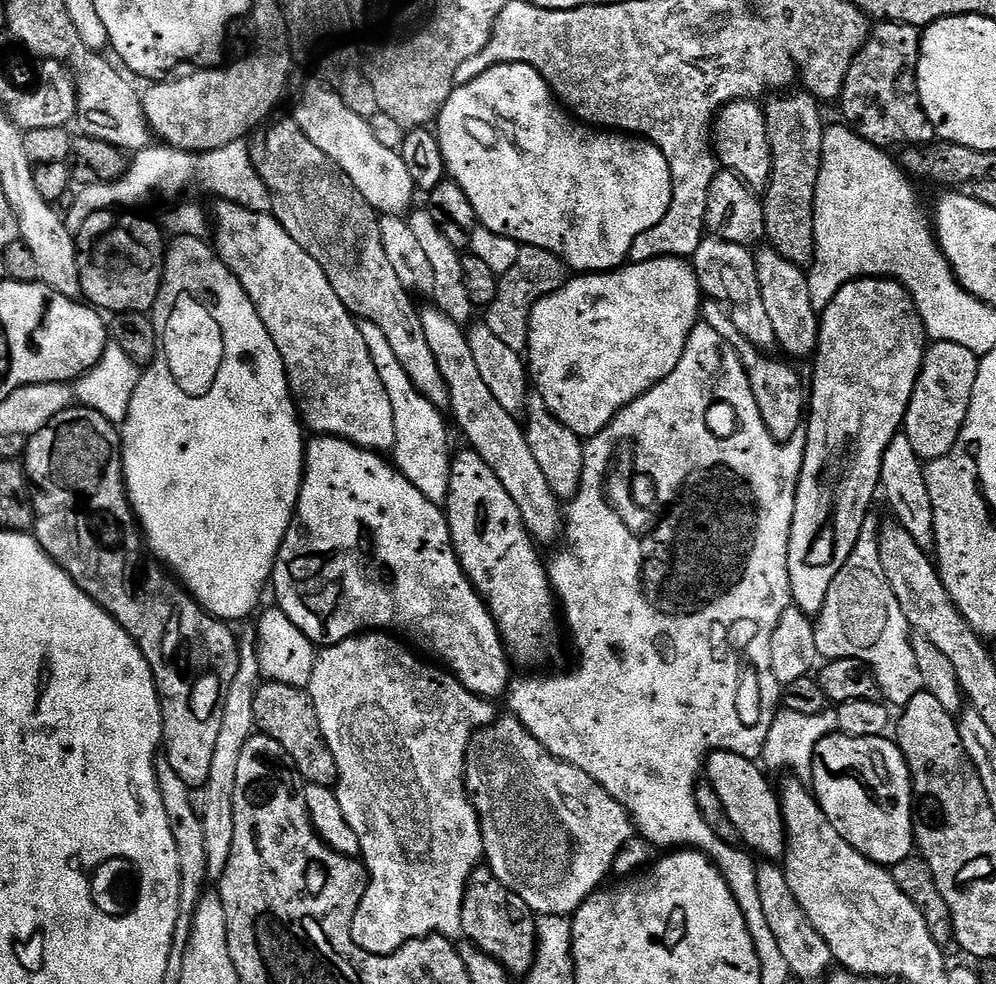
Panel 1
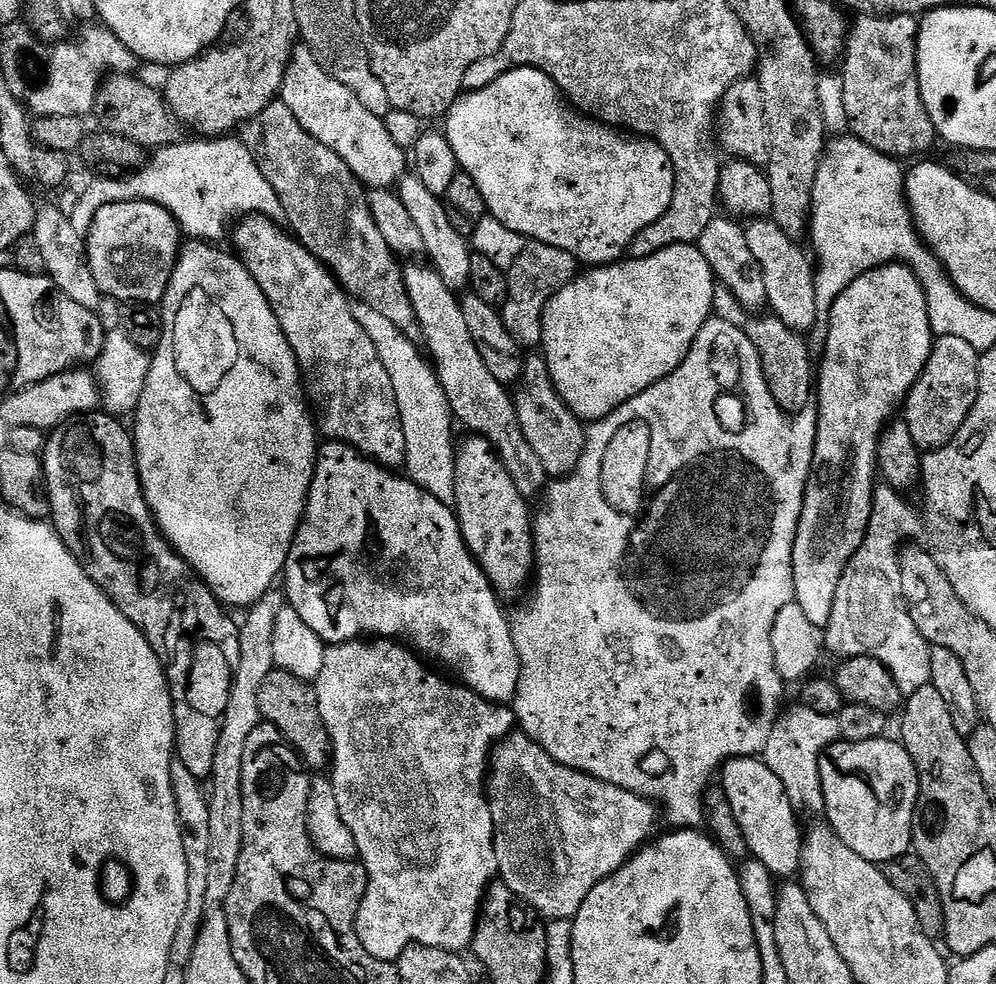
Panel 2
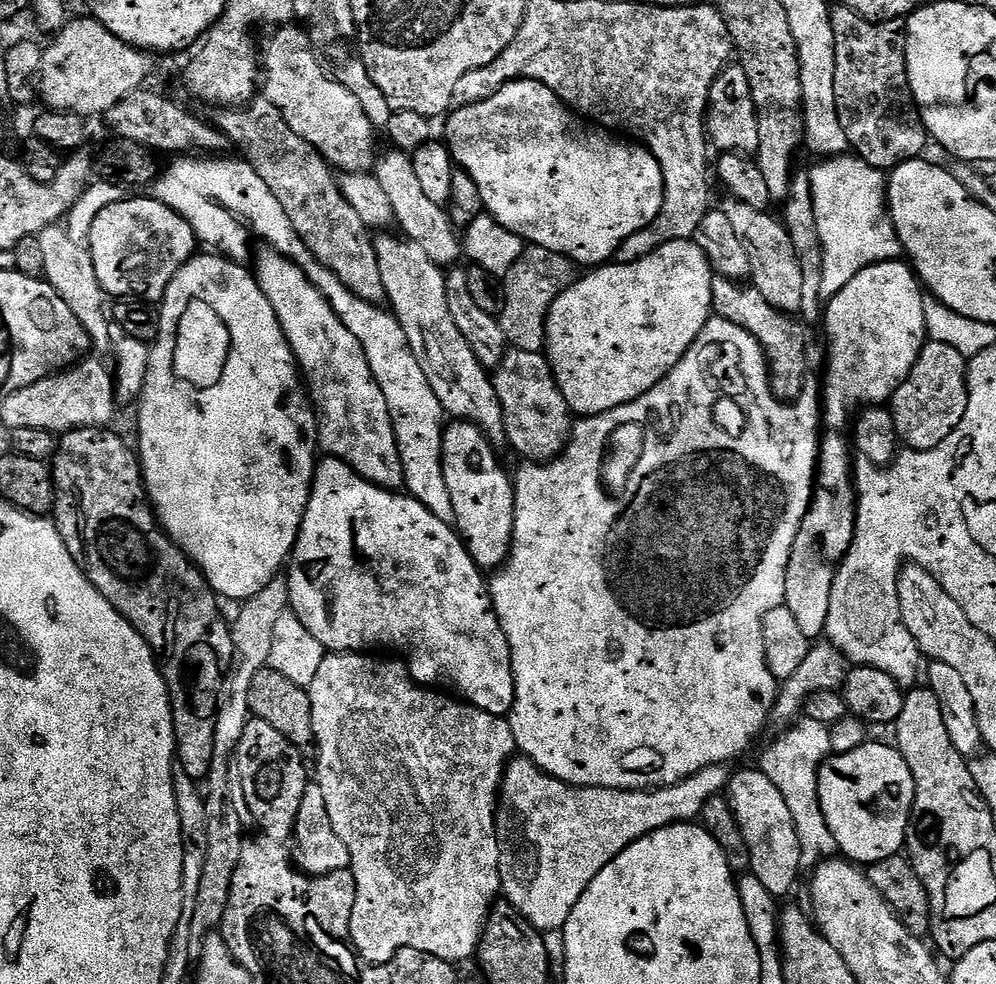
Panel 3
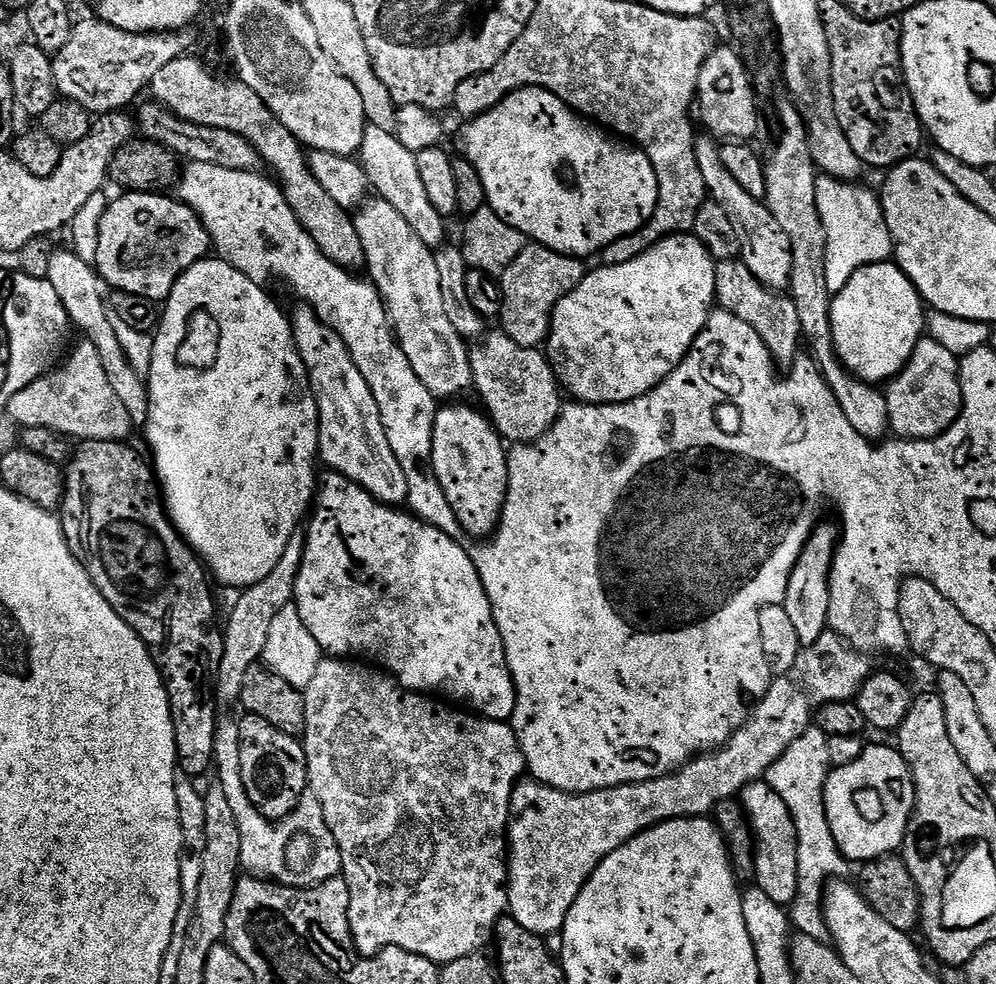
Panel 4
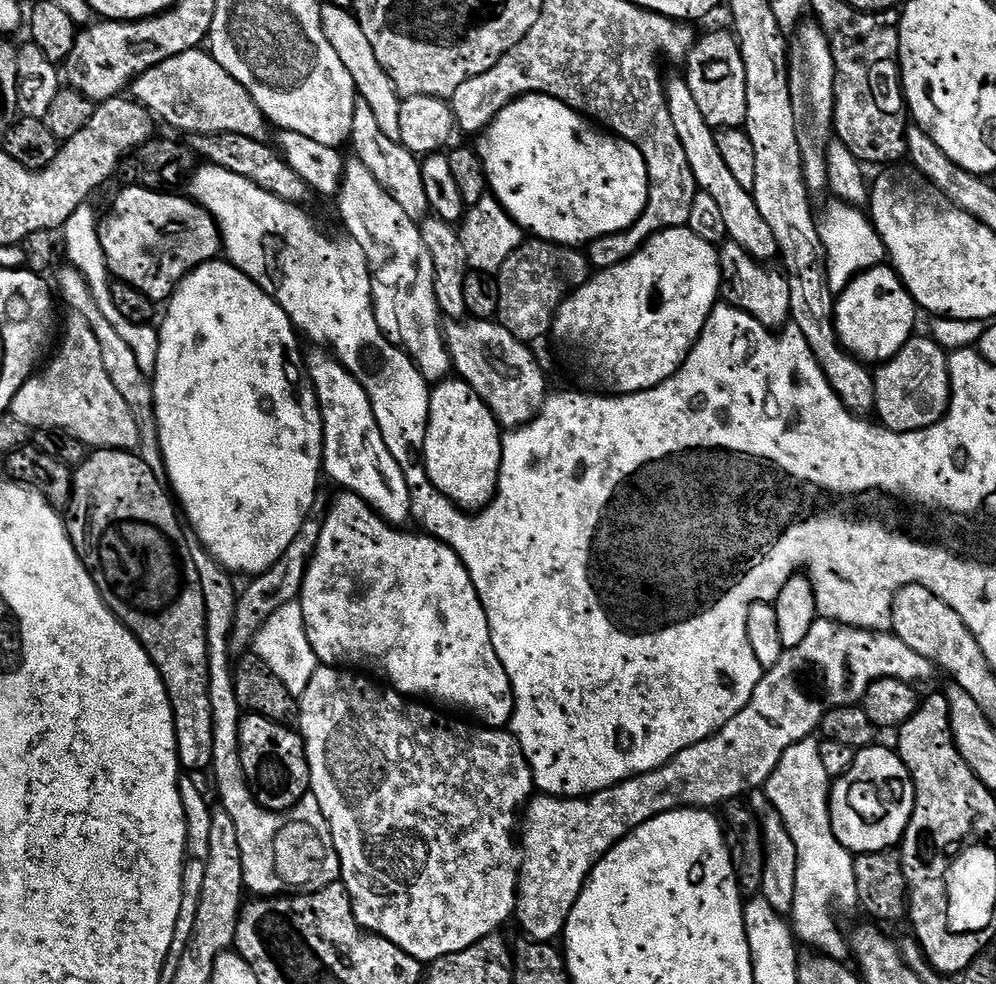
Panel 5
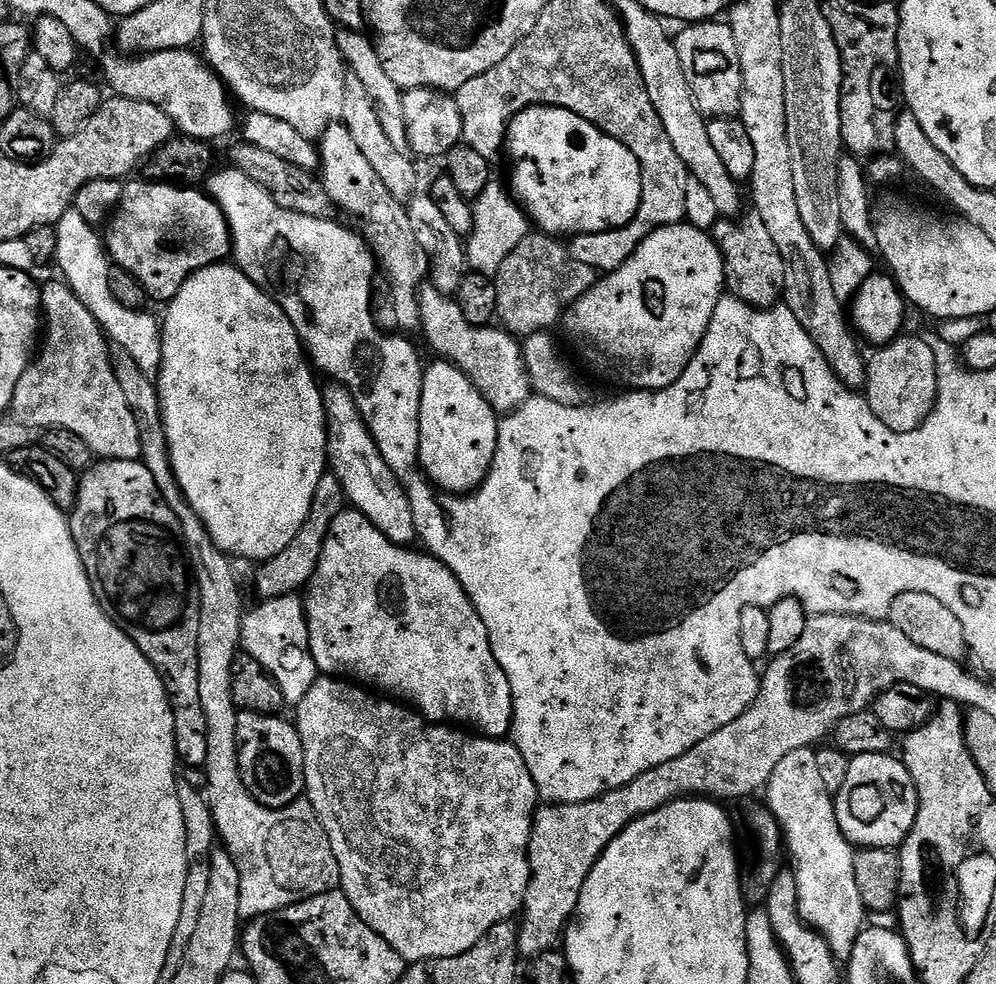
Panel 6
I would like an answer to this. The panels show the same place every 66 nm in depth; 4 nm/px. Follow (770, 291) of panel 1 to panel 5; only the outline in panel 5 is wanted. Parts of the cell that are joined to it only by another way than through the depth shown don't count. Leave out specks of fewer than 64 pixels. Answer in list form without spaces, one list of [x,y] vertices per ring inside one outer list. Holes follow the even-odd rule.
[[[687,79],[667,81],[666,95],[670,118],[674,118],[674,130],[678,130],[682,150],[686,150],[686,162],[690,162],[690,170],[694,170],[696,187],[699,191],[710,194],[714,202],[718,202],[718,207],[722,209],[722,218],[726,222],[728,240],[741,244],[758,261],[775,261],[772,259],[777,259],[780,246],[774,236],[774,230],[766,224],[766,218],[758,214],[758,206],[751,191],[743,188],[726,166],[716,145],[716,132],[706,122],[706,118],[702,118],[702,110],[698,110],[698,102],[694,102],[694,94],[690,94]]]

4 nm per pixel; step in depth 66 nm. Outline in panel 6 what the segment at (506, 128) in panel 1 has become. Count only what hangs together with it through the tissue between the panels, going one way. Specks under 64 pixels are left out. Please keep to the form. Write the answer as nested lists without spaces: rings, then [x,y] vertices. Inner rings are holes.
[[[540,104],[536,108],[522,110],[508,125],[508,139],[506,141],[506,156],[512,159],[512,184],[511,191],[515,199],[519,201],[525,212],[528,214],[529,221],[539,231],[557,238],[571,238],[582,234],[594,234],[595,232],[607,232],[609,230],[627,229],[629,222],[636,216],[638,206],[642,202],[642,170],[638,158],[622,142],[618,142],[612,136],[607,136],[601,128],[596,128],[586,118],[574,114],[570,110],[561,108],[551,108],[548,104]]]

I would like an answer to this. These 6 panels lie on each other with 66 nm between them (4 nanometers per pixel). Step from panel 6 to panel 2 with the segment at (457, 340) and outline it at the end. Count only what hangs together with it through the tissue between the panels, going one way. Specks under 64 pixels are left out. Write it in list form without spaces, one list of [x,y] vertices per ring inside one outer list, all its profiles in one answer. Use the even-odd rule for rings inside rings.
[[[536,354],[533,356],[536,357],[529,364],[527,361],[526,367],[522,372],[522,379],[515,389],[517,392],[514,392],[516,422],[520,428],[521,435],[524,436],[525,444],[530,446],[530,450],[538,458],[538,462],[544,468],[545,473],[552,478],[563,478],[578,466],[580,451],[584,444],[585,425],[579,416],[575,416],[566,407],[564,399],[556,393],[556,387],[552,385],[552,379],[548,377],[548,363],[544,361],[543,355]]]

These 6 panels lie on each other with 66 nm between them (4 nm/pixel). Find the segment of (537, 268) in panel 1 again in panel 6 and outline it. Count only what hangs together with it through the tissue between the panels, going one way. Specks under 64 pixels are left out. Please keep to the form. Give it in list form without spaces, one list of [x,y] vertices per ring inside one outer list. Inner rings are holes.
[[[539,230],[533,231],[514,249],[514,254],[502,262],[494,277],[498,290],[496,315],[505,332],[517,338],[552,330],[563,321],[565,312],[586,290],[595,286],[598,273],[578,262],[557,237]]]

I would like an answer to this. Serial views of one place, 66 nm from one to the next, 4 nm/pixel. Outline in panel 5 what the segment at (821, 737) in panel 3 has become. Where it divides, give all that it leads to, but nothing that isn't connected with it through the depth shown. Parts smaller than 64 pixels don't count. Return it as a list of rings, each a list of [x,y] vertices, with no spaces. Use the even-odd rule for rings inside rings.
[[[809,738],[802,742],[794,742],[790,746],[790,750],[786,750],[786,754],[782,754],[782,758],[778,762],[778,766],[774,766],[774,774],[770,774],[770,778],[763,786],[763,793],[771,801],[772,805],[778,810],[780,817],[786,822],[786,830],[790,834],[790,838],[794,842],[794,850],[798,850],[798,878],[794,886],[794,902],[792,903],[792,911],[790,913],[790,923],[794,929],[794,935],[801,945],[809,944],[813,953],[821,956],[828,956],[832,960],[841,962],[848,962],[853,959],[854,953],[852,951],[852,942],[849,933],[844,933],[844,928],[840,925],[839,912],[844,912],[847,908],[856,908],[859,905],[858,886],[854,882],[854,866],[856,865],[853,853],[846,850],[846,846],[842,846],[842,842],[838,842],[838,838],[834,838],[834,826],[832,825],[832,811],[828,805],[829,800],[832,799],[832,785],[833,781],[826,774],[824,763],[822,763],[822,750],[820,749],[820,740],[816,738]]]

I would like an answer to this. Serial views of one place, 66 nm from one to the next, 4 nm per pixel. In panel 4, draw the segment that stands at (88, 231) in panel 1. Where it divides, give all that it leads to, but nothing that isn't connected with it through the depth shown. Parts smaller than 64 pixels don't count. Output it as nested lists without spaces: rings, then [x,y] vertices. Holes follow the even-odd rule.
[[[129,192],[109,203],[100,219],[100,229],[94,234],[94,267],[100,279],[109,289],[150,298],[157,302],[167,301],[178,278],[198,261],[205,259],[212,248],[212,239],[204,228],[200,215],[188,204],[168,194],[155,192]]]

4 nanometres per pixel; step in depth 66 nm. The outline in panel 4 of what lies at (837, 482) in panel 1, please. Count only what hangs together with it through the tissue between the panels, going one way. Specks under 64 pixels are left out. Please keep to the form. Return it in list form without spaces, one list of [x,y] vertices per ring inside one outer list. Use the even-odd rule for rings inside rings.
[[[895,262],[859,268],[850,282],[846,282],[846,286],[842,286],[842,290],[832,296],[832,337],[838,358],[848,372],[868,384],[880,386],[895,378],[908,365],[925,332],[926,305],[910,278],[906,278],[900,265]],[[817,523],[808,537],[808,541],[804,543],[804,548],[800,551],[800,557],[796,559],[796,565],[788,579],[788,589],[784,595],[783,606],[786,615],[794,624],[794,630],[798,632],[801,645],[814,643],[829,627],[828,575],[836,554],[838,528],[835,523],[832,523],[833,525],[824,523]]]

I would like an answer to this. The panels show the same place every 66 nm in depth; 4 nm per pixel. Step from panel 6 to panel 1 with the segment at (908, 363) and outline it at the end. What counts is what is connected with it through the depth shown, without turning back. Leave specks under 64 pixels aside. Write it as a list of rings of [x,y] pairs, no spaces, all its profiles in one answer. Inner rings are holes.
[[[938,340],[925,351],[924,365],[914,386],[902,429],[903,435],[910,438],[910,446],[914,446],[914,454],[918,454],[921,460],[931,462],[942,458],[950,454],[954,442],[958,442],[970,410],[970,398],[974,390],[974,378],[978,378],[979,365],[975,354],[966,350],[966,346],[958,346],[954,342]]]

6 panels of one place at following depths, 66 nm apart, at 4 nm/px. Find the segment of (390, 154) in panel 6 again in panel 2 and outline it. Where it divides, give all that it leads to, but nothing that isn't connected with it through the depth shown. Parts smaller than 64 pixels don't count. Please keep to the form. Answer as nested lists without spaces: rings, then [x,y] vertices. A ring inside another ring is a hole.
[[[412,174],[405,175],[399,181],[398,195],[402,206],[406,208],[406,214],[410,214],[414,226],[418,228],[418,234],[422,236],[423,255],[432,259],[429,260],[431,267],[436,269],[442,282],[446,282],[446,286],[453,290],[467,289],[473,253],[470,251],[469,241],[458,230],[454,230],[441,197],[430,194],[430,190],[426,190],[426,186],[422,186],[422,182]]]

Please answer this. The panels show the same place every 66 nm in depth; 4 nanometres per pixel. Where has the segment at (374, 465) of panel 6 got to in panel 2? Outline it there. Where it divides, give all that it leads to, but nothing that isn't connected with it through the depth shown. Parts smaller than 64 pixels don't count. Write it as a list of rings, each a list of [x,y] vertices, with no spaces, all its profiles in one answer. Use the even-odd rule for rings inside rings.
[[[248,214],[239,221],[240,224],[231,233],[235,255],[245,270],[258,282],[266,302],[274,310],[278,318],[278,326],[294,354],[296,364],[300,368],[300,380],[308,387],[312,395],[310,408],[314,413],[314,423],[321,437],[332,442],[339,442],[356,449],[362,456],[376,461],[377,464],[396,470],[405,463],[406,449],[404,435],[400,426],[400,413],[396,411],[395,403],[386,383],[384,367],[376,353],[376,344],[371,335],[352,317],[348,309],[349,301],[336,277],[316,259],[311,256],[304,245],[295,238],[283,236],[270,221],[260,214]]]

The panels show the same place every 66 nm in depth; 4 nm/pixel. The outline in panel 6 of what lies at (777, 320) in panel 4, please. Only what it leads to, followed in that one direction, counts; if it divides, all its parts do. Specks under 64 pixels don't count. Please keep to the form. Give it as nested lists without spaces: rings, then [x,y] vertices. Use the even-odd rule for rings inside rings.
[[[749,211],[749,216],[741,224],[721,222],[714,229],[714,239],[724,256],[724,278],[726,288],[731,295],[753,308],[773,307],[784,295],[784,263],[782,254],[778,254],[778,246],[774,246],[774,238],[770,238],[770,230],[762,222],[756,211]]]

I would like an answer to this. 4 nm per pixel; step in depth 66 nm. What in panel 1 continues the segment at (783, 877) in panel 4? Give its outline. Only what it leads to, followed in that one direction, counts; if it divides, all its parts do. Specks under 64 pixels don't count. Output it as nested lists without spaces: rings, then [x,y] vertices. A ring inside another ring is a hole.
[[[711,752],[706,761],[706,780],[714,786],[722,806],[726,806],[726,814],[730,814],[730,822],[738,826],[743,847],[751,850],[757,857],[776,862],[783,857],[786,847],[784,815],[780,809],[777,789],[768,781],[769,773],[756,763],[755,759],[742,754]]]

